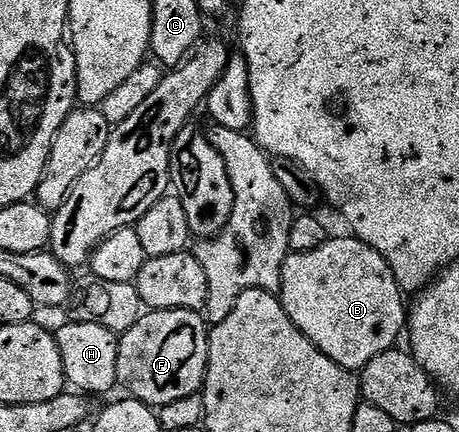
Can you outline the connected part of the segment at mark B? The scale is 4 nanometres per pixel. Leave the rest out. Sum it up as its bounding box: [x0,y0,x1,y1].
[280,236,408,371]

